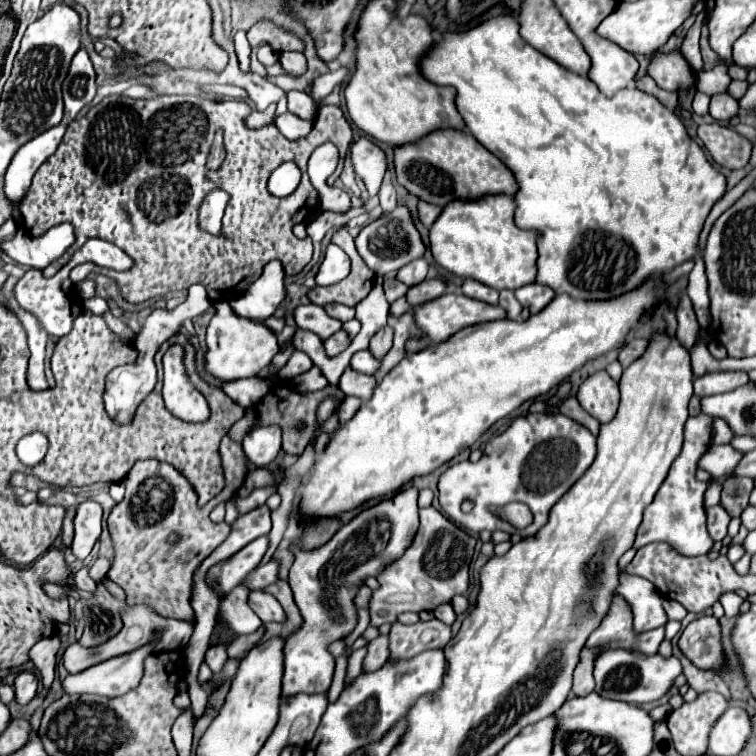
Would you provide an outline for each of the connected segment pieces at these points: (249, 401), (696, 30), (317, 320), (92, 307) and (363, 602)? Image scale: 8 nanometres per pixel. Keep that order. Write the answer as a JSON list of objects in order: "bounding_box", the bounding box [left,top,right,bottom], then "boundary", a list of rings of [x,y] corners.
[{"bounding_box":[220,376,272,408],"boundary":[[[252,376],[252,378],[242,378],[242,380],[234,380],[234,384],[220,384],[220,388],[242,408],[250,408],[256,406],[260,402],[260,398],[264,398],[268,394],[268,390],[272,388],[270,380],[260,378],[260,376]]]},{"bounding_box":[682,12,706,72],"boundary":[[[700,12],[700,14],[696,16],[696,22],[692,24],[692,28],[688,30],[684,44],[682,44],[682,54],[686,56],[686,60],[690,62],[690,66],[692,66],[696,72],[700,72],[700,70],[704,68],[704,62],[702,62],[702,56],[700,56],[700,48],[698,48],[700,28],[702,28],[704,20],[706,20],[706,14]]]},{"bounding_box":[294,304,342,340],"boundary":[[[306,304],[306,306],[298,306],[294,312],[294,322],[298,328],[302,330],[310,330],[316,336],[320,336],[322,340],[330,338],[332,334],[336,333],[342,328],[342,323],[326,313],[322,306],[315,304]]]},{"bounding_box":[84,296,108,316],"boundary":[[[94,296],[94,298],[86,300],[86,302],[84,302],[84,306],[86,306],[92,314],[98,314],[98,316],[102,316],[102,314],[108,310],[106,300],[104,300],[104,298],[98,298],[98,296]]]},{"bounding_box":[354,584,372,608],"boundary":[[[362,584],[362,586],[358,588],[356,596],[354,596],[354,604],[356,604],[358,608],[368,608],[368,600],[370,600],[370,594],[372,594],[372,590],[370,590],[366,584]]]}]

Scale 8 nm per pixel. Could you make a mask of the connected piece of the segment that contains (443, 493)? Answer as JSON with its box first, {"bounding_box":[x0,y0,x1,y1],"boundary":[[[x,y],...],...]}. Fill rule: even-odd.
{"bounding_box":[438,412,596,536],"boundary":[[[538,412],[538,414],[526,414],[526,416],[520,416],[516,418],[502,434],[494,436],[486,448],[484,448],[484,454],[478,462],[470,462],[470,460],[464,460],[464,462],[458,462],[454,466],[450,466],[442,476],[440,476],[440,482],[438,482],[438,498],[440,498],[440,504],[446,512],[446,516],[478,534],[480,530],[504,530],[508,534],[514,534],[514,532],[520,532],[522,536],[532,536],[536,534],[548,520],[548,512],[550,508],[572,488],[572,484],[590,468],[590,464],[594,462],[596,458],[596,436],[582,424],[570,420],[568,416],[564,414],[558,414],[558,412]],[[464,500],[470,500],[474,504],[472,512],[470,514],[464,514],[460,510],[462,502]],[[508,502],[524,502],[532,514],[534,514],[534,522],[524,528],[524,530],[516,530],[512,524],[496,518],[494,514],[488,512],[488,506],[504,506]]]}

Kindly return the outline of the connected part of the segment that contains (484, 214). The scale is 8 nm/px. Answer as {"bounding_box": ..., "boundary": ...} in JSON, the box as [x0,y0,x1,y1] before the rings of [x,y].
{"bounding_box":[430,194,536,290],"boundary":[[[494,194],[494,196],[480,196],[476,200],[452,200],[446,204],[436,218],[434,226],[430,228],[430,250],[442,268],[448,272],[462,276],[462,278],[474,278],[482,284],[488,284],[496,290],[516,290],[520,286],[532,284],[536,280],[536,232],[520,230],[514,224],[514,200],[506,194]]]}

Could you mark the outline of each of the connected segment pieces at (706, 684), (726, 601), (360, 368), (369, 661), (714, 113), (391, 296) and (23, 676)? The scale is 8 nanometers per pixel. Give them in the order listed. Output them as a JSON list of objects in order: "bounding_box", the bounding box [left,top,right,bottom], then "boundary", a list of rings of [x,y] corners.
[{"bounding_box":[671,632,730,698],"boundary":[[[681,632],[671,640],[672,654],[681,661],[682,668],[684,668],[684,676],[686,676],[686,680],[688,680],[690,688],[694,688],[696,692],[704,692],[704,690],[716,690],[716,692],[724,694],[726,698],[730,698],[730,690],[728,690],[728,686],[722,682],[722,678],[720,678],[716,672],[696,668],[696,666],[694,666],[694,664],[692,664],[692,662],[690,662],[682,654],[678,648],[680,634]]]},{"bounding_box":[720,592,745,618],"boundary":[[[726,592],[726,594],[720,598],[720,602],[722,602],[722,606],[724,606],[724,616],[726,616],[726,618],[738,616],[738,614],[740,614],[740,604],[744,601],[745,598],[738,596],[736,592]]]},{"bounding_box":[350,350,380,374],"boundary":[[[360,350],[352,356],[350,368],[356,370],[356,372],[362,372],[362,374],[374,374],[380,368],[380,360],[376,360],[370,354],[370,350]]]},{"bounding_box":[362,636,388,672],"boundary":[[[378,636],[378,638],[370,640],[366,648],[368,648],[368,652],[362,662],[362,670],[374,672],[374,670],[382,668],[384,662],[388,660],[388,636]]]},{"bounding_box":[710,94,738,122],"boundary":[[[716,94],[710,100],[710,116],[720,122],[728,122],[732,116],[738,114],[738,100],[730,94]]]},{"bounding_box":[384,274,408,302],"boundary":[[[388,274],[388,276],[384,278],[384,292],[386,292],[388,302],[394,302],[396,298],[400,298],[400,296],[404,296],[404,294],[408,292],[408,286],[402,284],[396,276]]]},{"bounding_box":[14,672,38,704],"boundary":[[[20,672],[16,676],[14,682],[14,690],[16,690],[16,702],[18,704],[28,704],[38,690],[38,678],[34,672]]]}]

